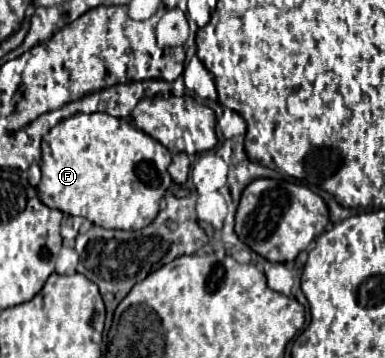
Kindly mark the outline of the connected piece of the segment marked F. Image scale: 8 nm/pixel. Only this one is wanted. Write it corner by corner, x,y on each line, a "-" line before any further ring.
104,112
94,114
74,114
58,122
42,138
41,181
38,196
48,208
56,208
70,216
84,216
96,226
118,228
118,230
138,230
150,224
158,210
160,200
172,184
168,174
170,152
154,138
146,136
132,124
114,118

